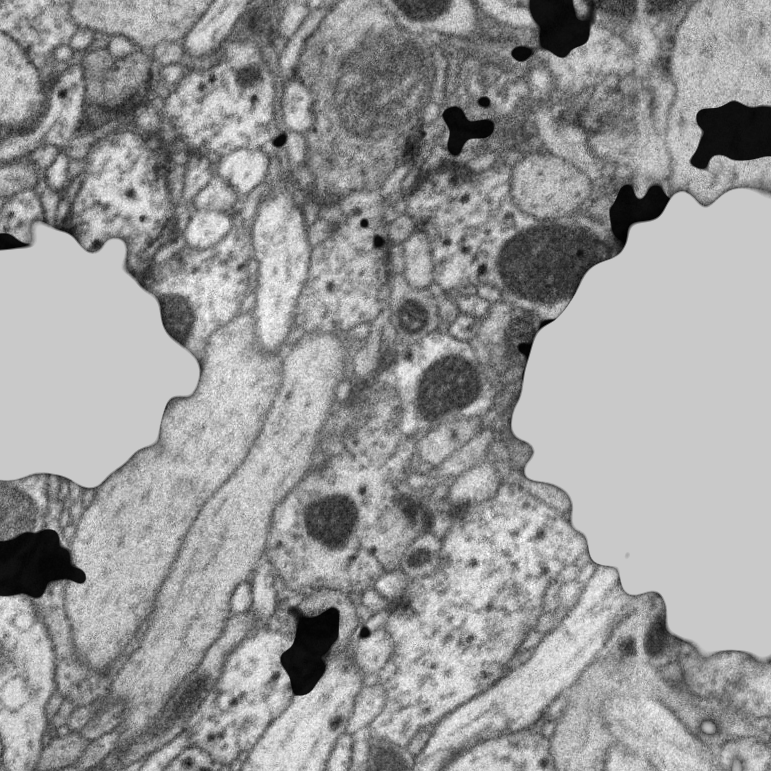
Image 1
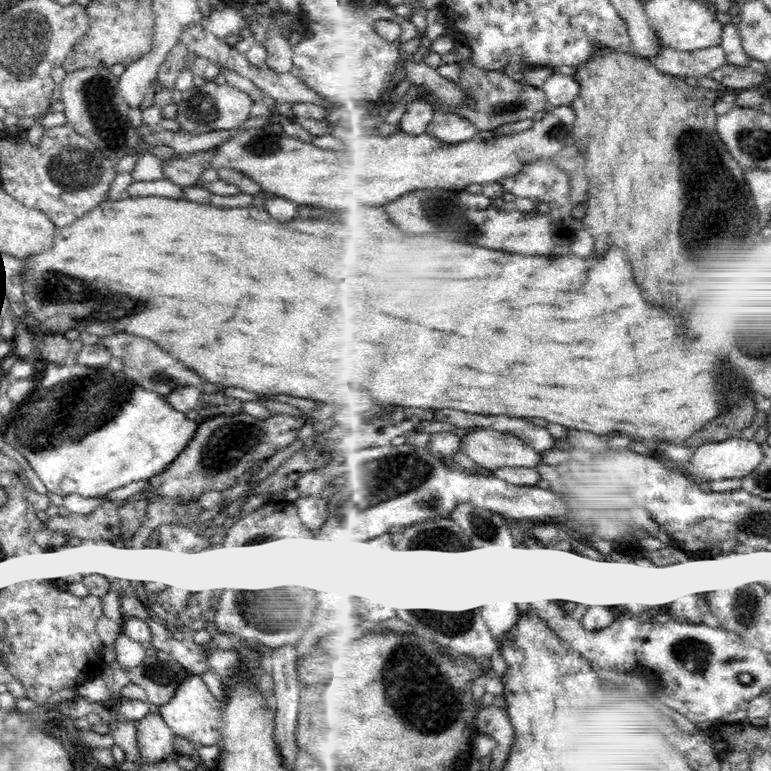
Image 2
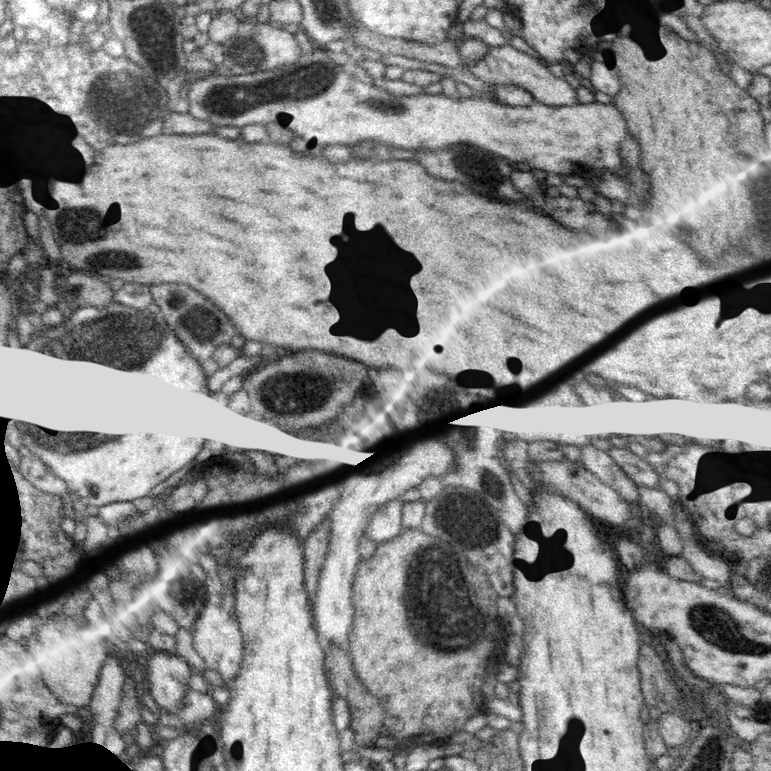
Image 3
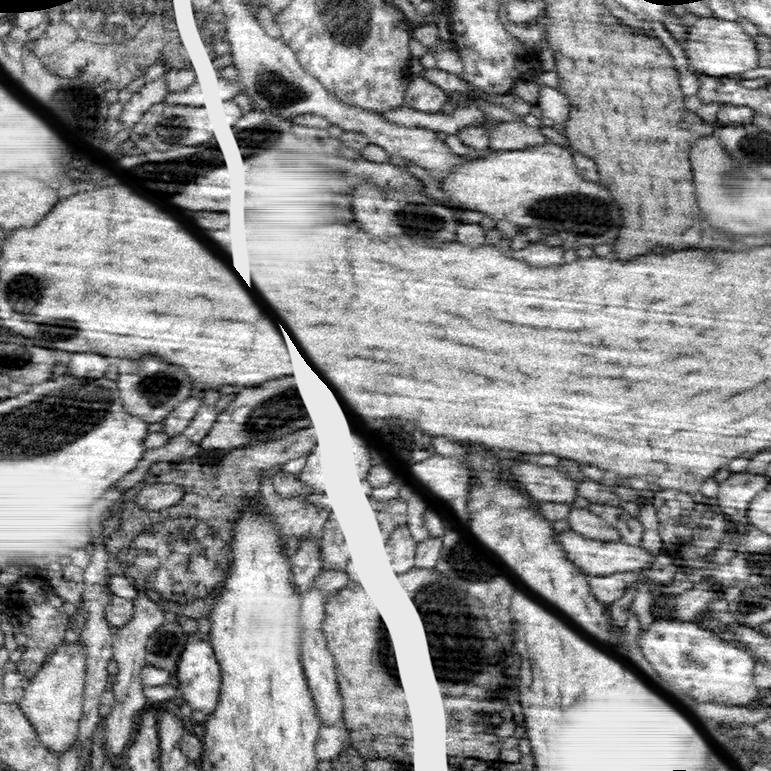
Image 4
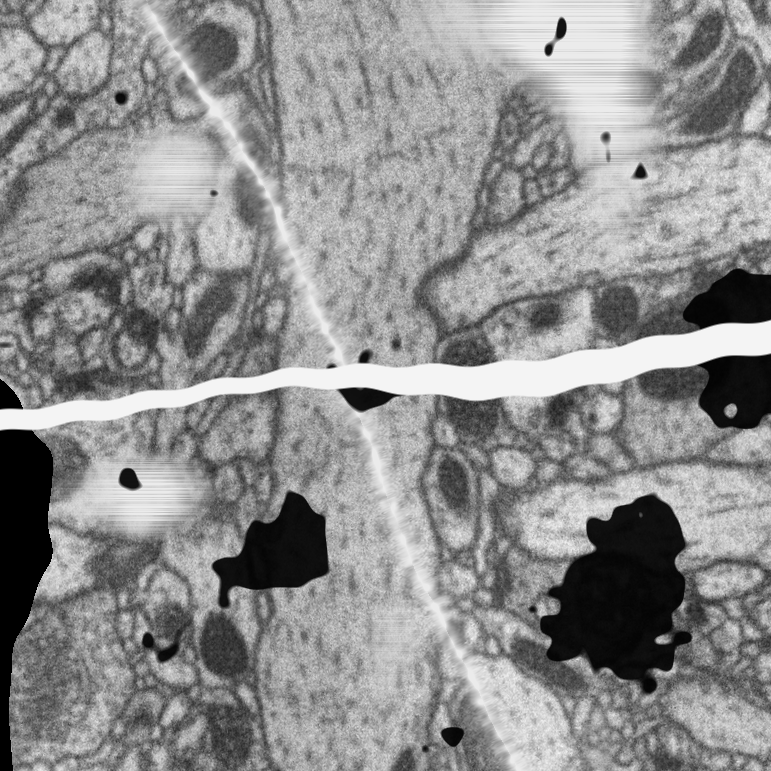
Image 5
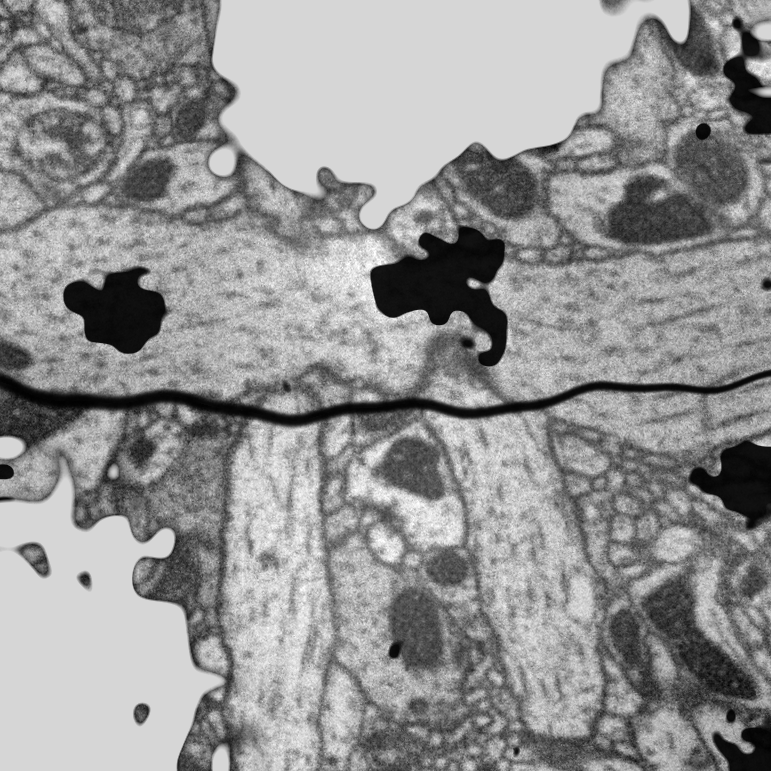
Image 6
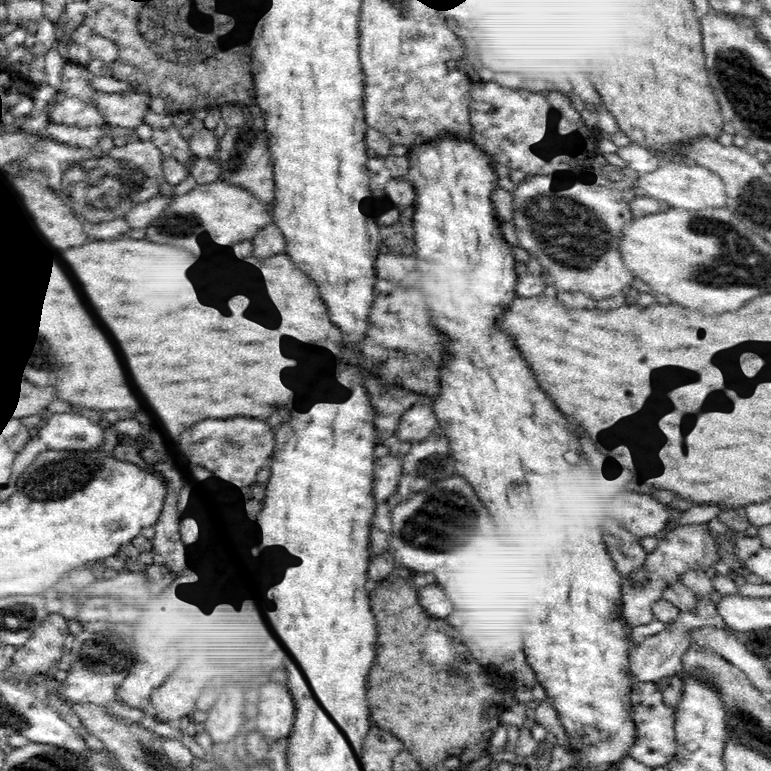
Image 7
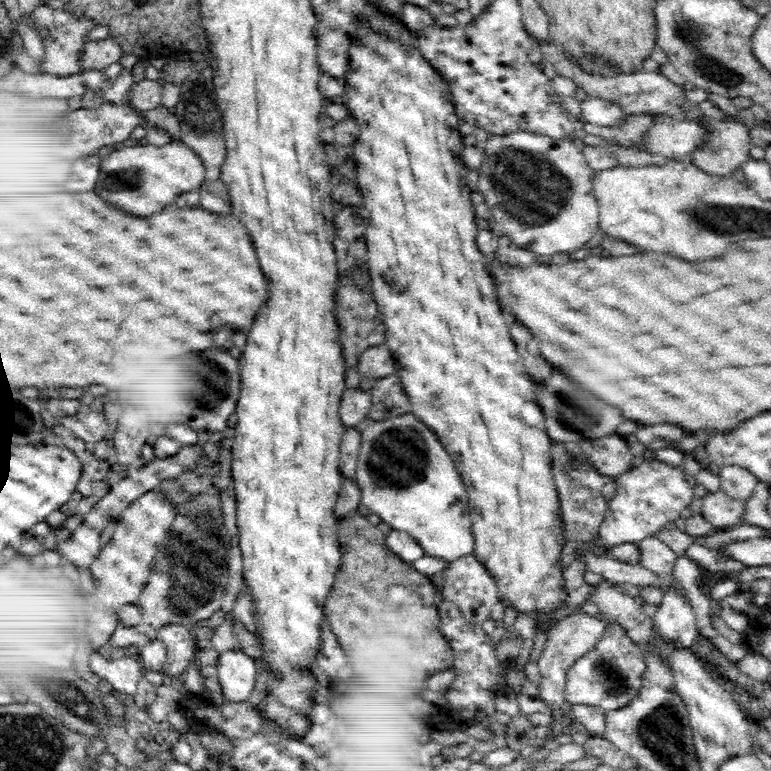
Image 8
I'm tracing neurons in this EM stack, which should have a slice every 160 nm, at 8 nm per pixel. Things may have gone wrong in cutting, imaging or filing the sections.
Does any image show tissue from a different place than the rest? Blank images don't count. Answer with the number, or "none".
1

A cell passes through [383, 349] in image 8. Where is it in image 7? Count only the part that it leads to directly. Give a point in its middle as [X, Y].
[416, 425]

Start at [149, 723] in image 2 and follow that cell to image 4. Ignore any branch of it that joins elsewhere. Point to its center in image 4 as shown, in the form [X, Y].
[144, 761]

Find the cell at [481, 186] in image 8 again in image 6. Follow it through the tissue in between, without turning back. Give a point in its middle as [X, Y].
[499, 181]

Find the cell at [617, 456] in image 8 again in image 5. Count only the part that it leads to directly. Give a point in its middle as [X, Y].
[507, 201]

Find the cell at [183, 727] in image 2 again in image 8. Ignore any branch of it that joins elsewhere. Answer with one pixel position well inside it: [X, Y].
[237, 672]

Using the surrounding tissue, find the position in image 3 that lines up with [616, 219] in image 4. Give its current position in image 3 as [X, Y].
[664, 196]

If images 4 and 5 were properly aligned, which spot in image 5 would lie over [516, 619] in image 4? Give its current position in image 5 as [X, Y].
[674, 266]

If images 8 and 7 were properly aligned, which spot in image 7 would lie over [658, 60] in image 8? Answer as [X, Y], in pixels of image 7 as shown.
[713, 113]

